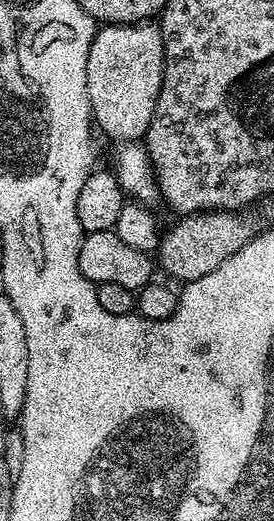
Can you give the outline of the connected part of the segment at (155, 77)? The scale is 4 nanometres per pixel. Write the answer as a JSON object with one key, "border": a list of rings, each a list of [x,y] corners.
{"border":[[[106,24],[95,33],[92,40],[92,48],[88,52],[88,100],[90,101],[90,113],[92,122],[95,127],[98,126],[110,138],[115,138],[115,143],[125,144],[127,142],[138,142],[145,139],[148,128],[152,124],[152,116],[156,108],[156,100],[160,96],[160,88],[162,87],[162,73],[164,72],[164,64],[166,63],[166,43],[162,40],[162,31],[154,24],[135,24],[132,26],[115,26]]]}

